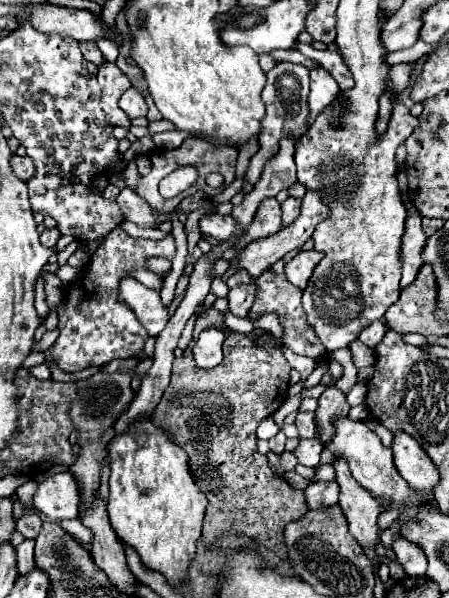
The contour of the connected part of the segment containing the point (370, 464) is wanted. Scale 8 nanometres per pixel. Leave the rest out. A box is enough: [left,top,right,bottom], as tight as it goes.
[322,416,412,508]

